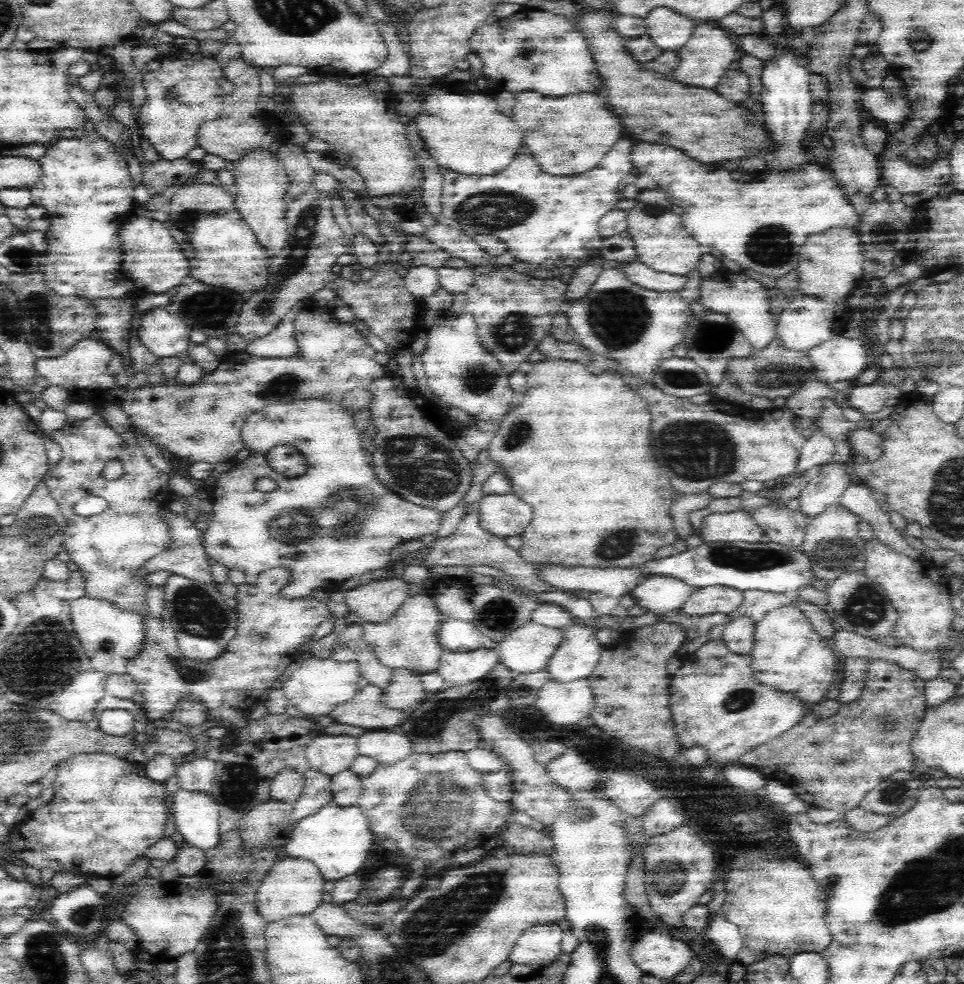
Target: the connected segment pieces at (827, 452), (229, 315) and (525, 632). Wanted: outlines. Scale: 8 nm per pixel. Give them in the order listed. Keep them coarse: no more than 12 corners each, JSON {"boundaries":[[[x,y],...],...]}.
{"boundaries":[[[814,430],[806,439],[797,472],[834,459],[834,443]],[[200,282],[163,308],[207,338],[235,332],[244,296]],[[530,621],[496,651],[512,672],[544,673],[561,629]]]}

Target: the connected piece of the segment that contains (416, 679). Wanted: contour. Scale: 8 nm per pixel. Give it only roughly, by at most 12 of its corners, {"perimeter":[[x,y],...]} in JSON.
{"perimeter":[[394,670],[382,690],[388,708],[406,710],[427,698],[420,675]]}

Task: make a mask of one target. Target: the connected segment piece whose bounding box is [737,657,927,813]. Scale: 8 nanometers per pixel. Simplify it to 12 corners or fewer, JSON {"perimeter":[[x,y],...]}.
{"perimeter":[[881,657],[855,703],[810,710],[738,764],[845,813],[895,772],[924,681]]}

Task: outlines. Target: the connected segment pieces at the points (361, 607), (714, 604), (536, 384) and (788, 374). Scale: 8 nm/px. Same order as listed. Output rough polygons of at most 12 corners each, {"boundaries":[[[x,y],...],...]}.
{"boundaries":[[[396,573],[346,591],[349,612],[383,623],[410,598]],[[727,586],[696,588],[680,608],[690,616],[740,608],[743,593]],[[546,357],[488,450],[519,555],[625,569],[679,492],[616,371]],[[776,337],[730,357],[724,378],[756,396],[793,396],[815,380],[808,354]]]}

